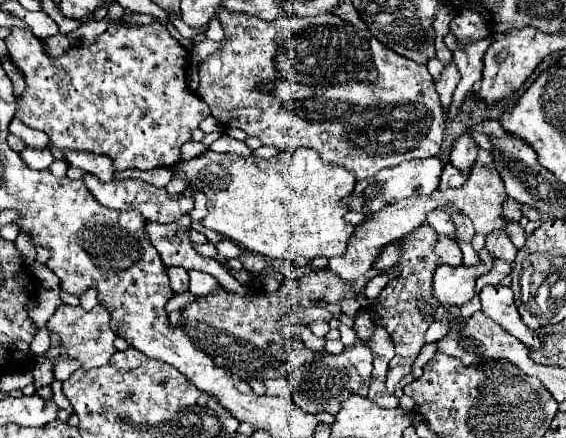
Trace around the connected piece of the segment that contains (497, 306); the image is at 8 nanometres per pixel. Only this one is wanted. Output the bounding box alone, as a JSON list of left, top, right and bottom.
[481,285,541,349]

